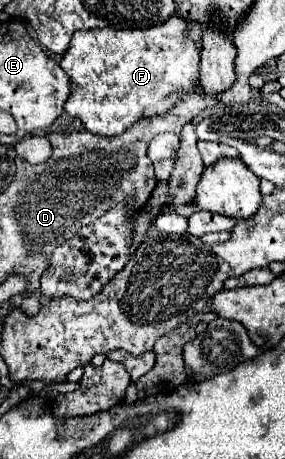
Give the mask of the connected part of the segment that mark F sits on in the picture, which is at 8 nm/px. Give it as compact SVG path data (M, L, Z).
M170 16L166 22L152 28L136 28L136 30L86 30L76 32L70 40L68 50L62 56L60 66L70 76L72 92L64 104L66 112L72 118L82 120L84 128L98 136L116 136L128 130L136 120L162 114L178 102L182 94L194 88L194 80L198 78L200 68L200 24L188 22L182 16Z

